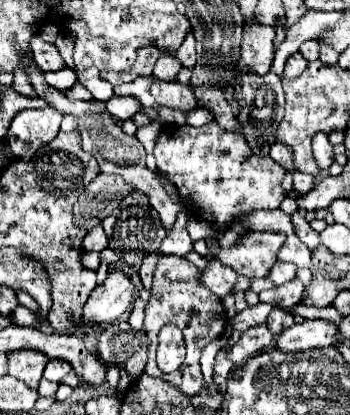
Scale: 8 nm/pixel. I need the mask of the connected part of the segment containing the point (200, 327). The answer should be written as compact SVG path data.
M162 256L158 262L158 268L154 272L154 286L152 286L152 298L146 308L146 334L150 338L148 346L148 364L146 370L160 370L156 366L156 346L158 346L158 332L164 324L172 322L176 324L184 338L186 338L186 348L188 348L188 364L186 370L200 370L200 352L202 348L218 338L224 328L226 328L226 314L222 300L216 298L206 286L200 284L198 280L198 268L190 264L188 260L180 256Z

